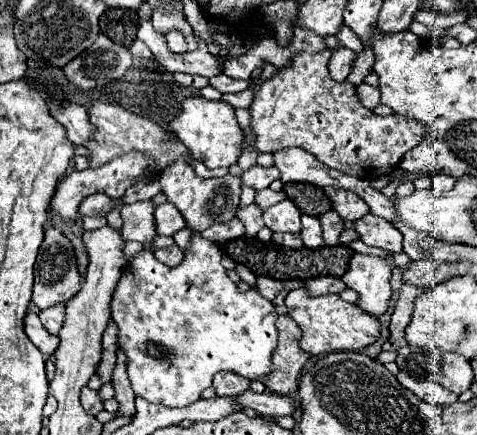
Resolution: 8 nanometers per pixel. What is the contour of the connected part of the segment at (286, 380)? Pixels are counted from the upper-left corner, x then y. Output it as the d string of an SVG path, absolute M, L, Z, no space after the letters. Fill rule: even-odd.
M287 315L279 317L277 329L279 329L279 343L273 351L273 373L263 381L269 391L289 395L297 391L297 379L311 355L299 347L301 329L291 317Z

